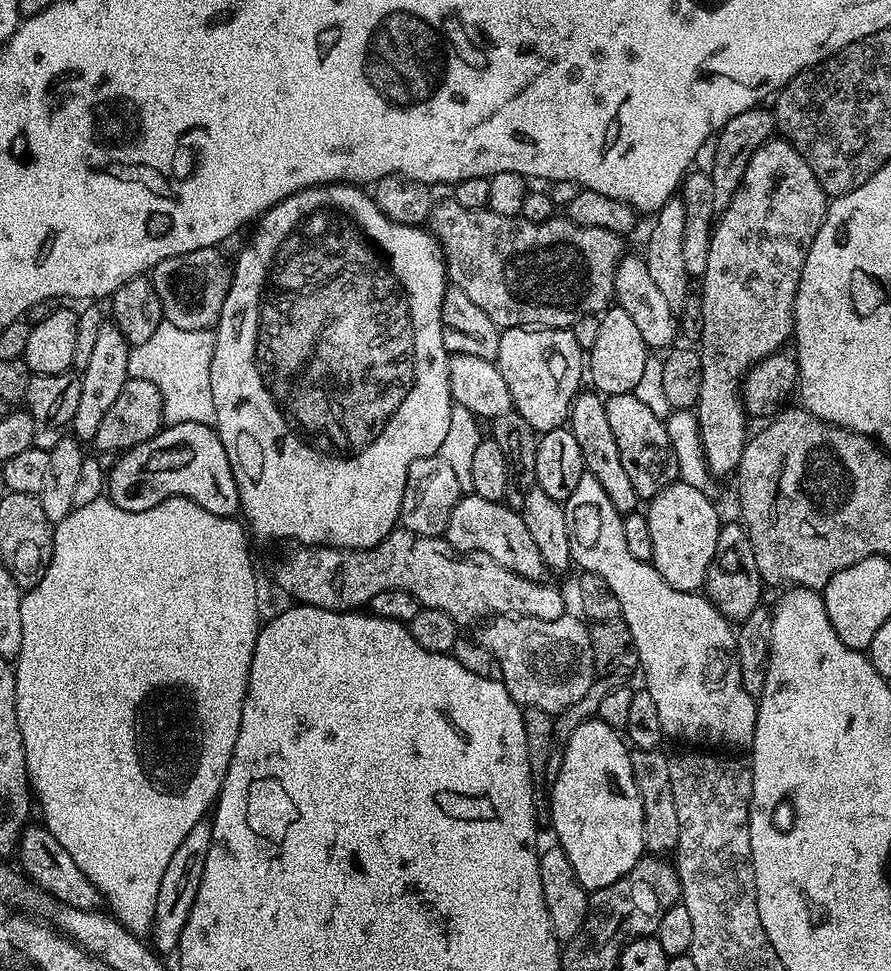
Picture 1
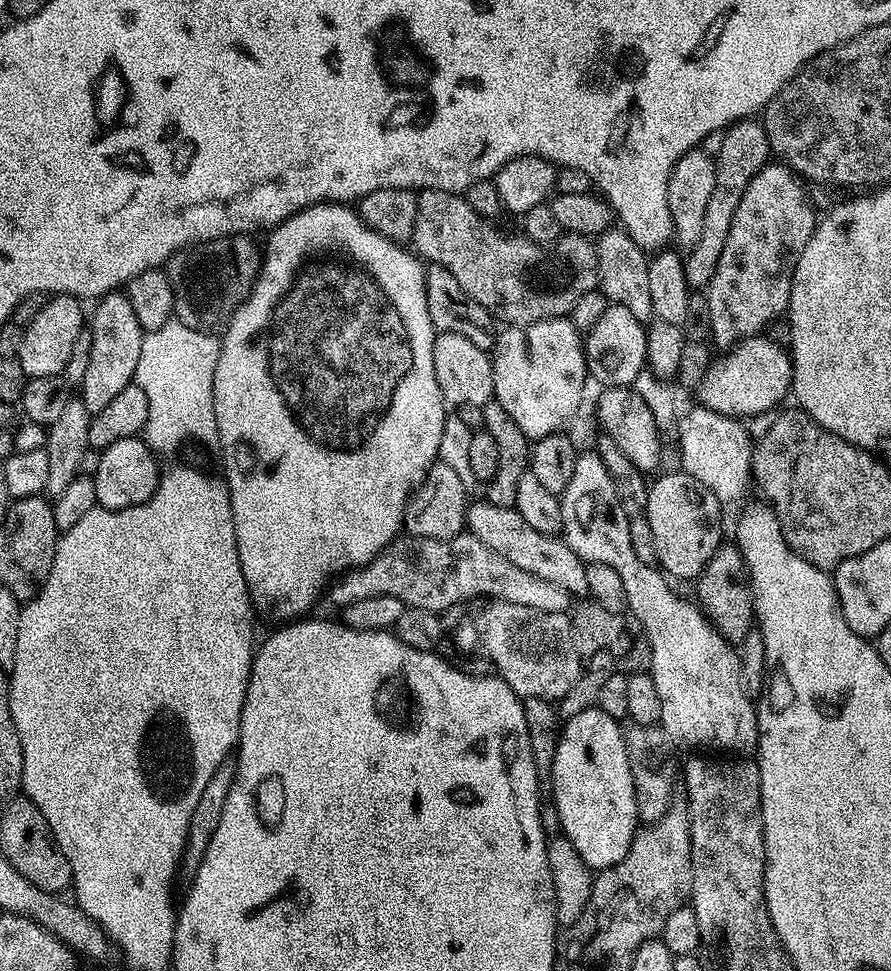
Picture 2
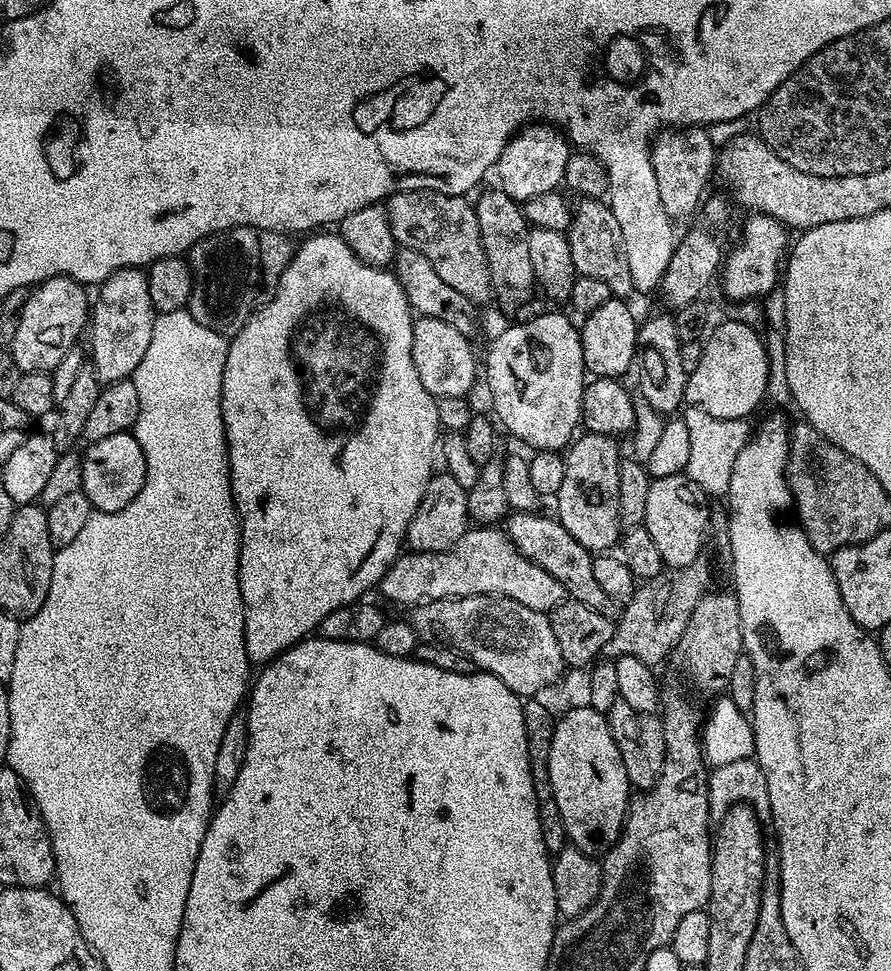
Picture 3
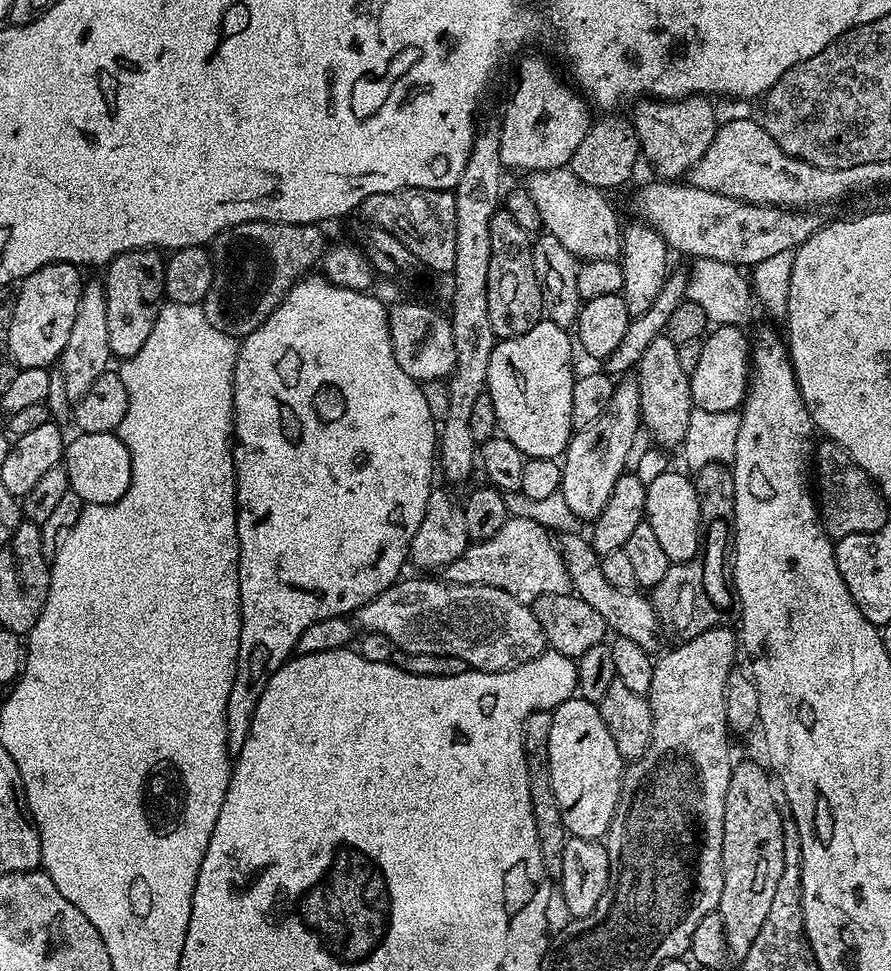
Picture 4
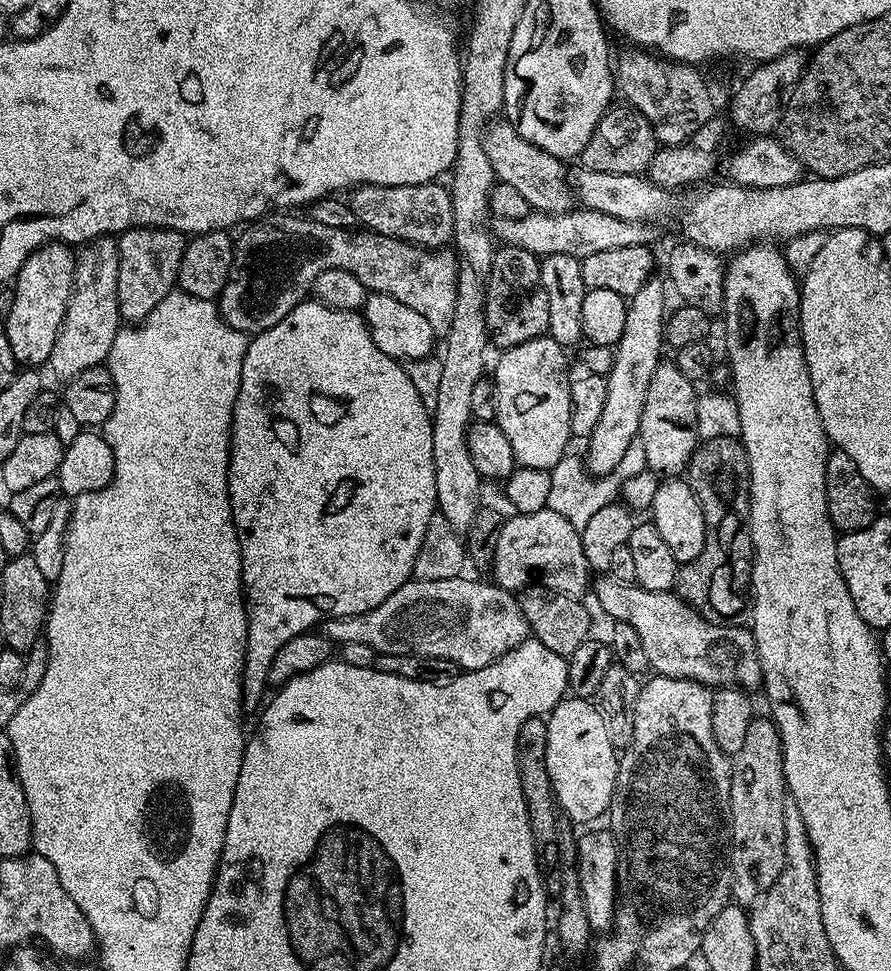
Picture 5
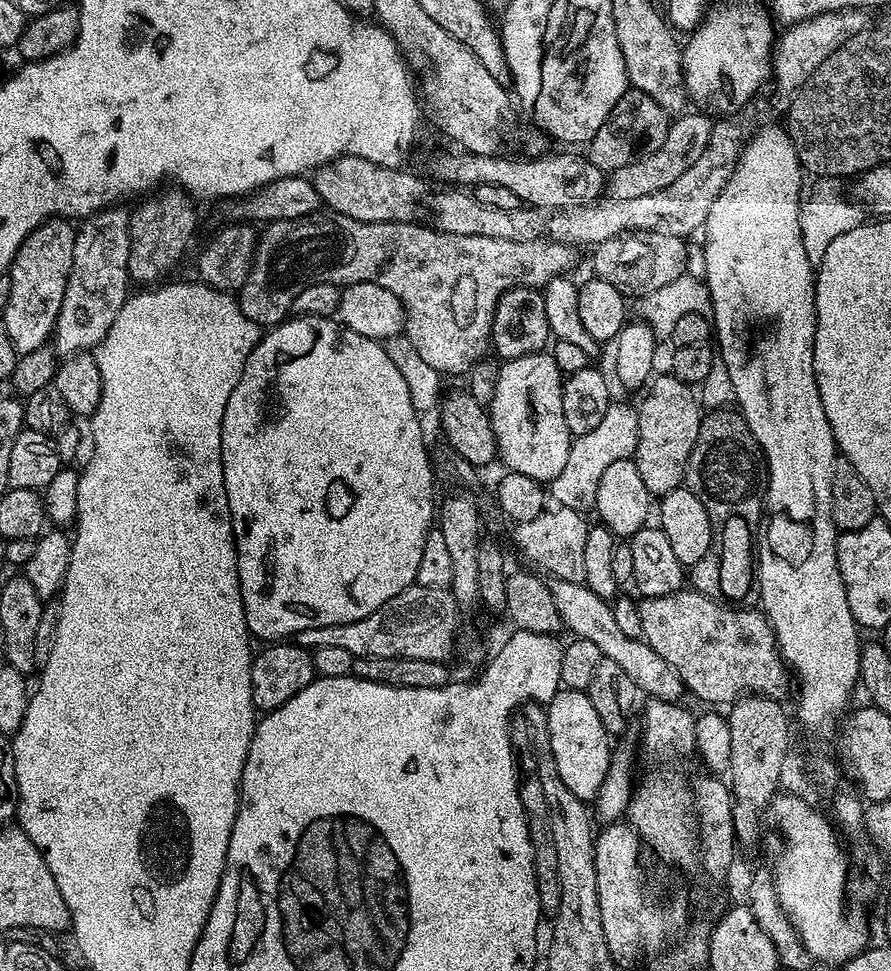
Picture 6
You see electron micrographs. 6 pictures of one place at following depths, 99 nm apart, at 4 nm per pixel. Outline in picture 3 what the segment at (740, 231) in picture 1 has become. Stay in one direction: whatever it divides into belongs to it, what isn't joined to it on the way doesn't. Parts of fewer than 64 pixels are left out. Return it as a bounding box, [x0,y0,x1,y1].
[718,214,790,302]

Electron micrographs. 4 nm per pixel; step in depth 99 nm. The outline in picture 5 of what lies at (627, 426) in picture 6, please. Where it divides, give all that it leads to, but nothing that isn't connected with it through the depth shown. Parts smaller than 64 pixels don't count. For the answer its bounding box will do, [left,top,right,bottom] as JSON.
[547,438,647,531]

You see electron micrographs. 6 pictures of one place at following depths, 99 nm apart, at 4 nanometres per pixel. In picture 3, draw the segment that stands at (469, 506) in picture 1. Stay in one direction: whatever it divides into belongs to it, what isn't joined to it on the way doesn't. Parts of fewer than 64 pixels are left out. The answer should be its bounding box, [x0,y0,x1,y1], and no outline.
[506,512,613,616]

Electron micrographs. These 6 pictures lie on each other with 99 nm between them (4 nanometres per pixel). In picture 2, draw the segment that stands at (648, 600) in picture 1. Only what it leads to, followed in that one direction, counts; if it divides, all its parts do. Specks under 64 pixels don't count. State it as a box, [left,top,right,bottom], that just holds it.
[559,450,760,758]

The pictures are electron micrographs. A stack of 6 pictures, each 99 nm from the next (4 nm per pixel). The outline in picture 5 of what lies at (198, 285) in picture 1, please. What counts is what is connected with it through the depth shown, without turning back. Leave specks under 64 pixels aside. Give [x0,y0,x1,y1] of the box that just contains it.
[218,214,458,334]

